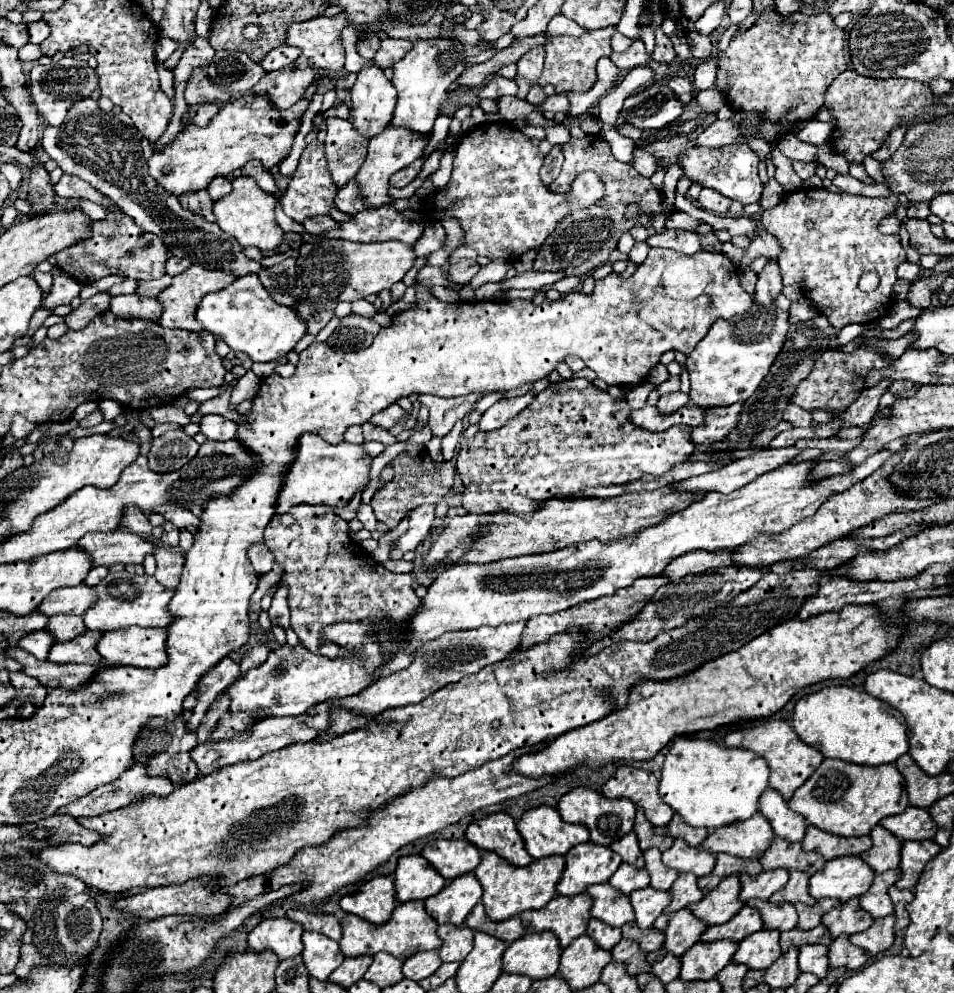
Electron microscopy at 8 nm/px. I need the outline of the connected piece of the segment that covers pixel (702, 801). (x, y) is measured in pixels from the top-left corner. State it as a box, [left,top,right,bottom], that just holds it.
[660,736,768,830]

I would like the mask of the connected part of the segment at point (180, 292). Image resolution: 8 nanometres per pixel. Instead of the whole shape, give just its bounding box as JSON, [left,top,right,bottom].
[156,264,236,332]

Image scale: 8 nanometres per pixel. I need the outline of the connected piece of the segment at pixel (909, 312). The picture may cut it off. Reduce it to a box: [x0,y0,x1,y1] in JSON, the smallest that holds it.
[880,300,922,328]

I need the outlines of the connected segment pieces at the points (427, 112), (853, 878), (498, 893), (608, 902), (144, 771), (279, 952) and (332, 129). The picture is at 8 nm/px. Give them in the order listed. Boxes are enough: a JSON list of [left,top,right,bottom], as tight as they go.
[[392,20,466,134],[810,856,874,902],[474,852,564,922],[586,882,634,928],[56,762,174,818],[248,918,304,960],[324,118,368,188]]

